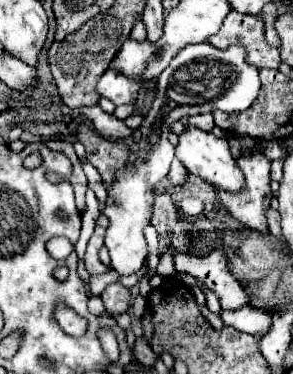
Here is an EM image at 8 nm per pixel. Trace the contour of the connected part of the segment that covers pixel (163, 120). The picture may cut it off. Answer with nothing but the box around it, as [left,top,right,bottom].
[102,43,260,275]

